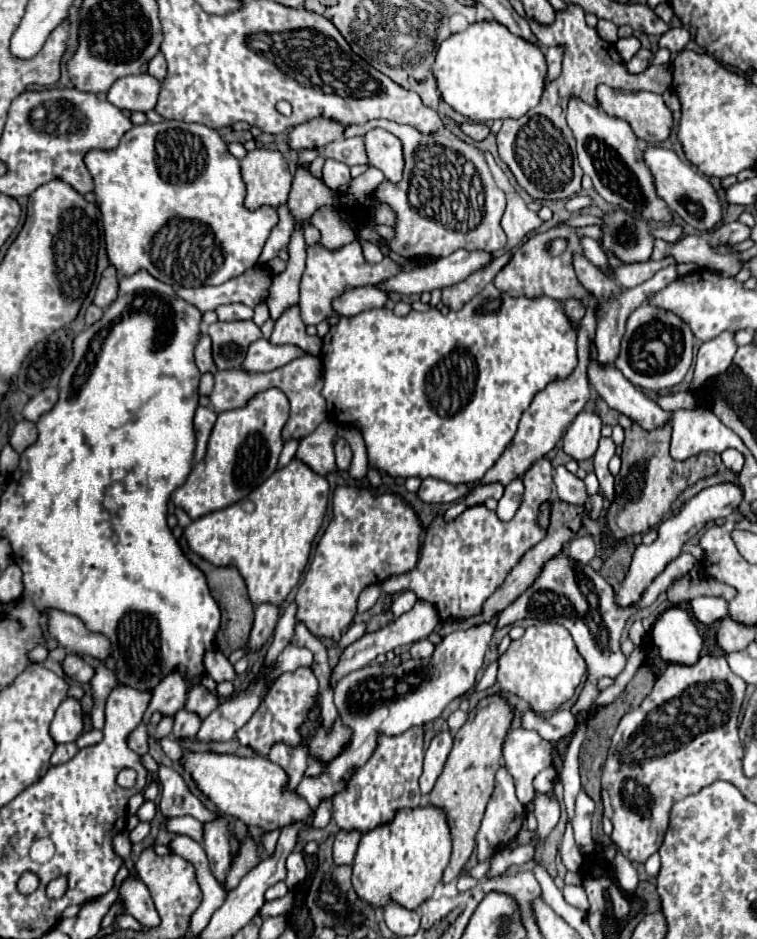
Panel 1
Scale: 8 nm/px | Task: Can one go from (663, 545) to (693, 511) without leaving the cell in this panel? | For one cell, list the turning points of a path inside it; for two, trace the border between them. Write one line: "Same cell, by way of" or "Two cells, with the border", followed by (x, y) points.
Same cell, by way of (676, 528)

